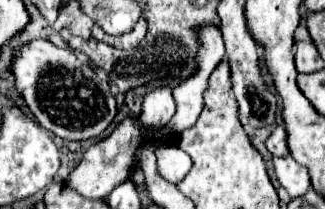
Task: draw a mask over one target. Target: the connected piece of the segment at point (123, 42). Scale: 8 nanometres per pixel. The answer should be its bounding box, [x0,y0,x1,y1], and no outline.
[92,21,146,49]

